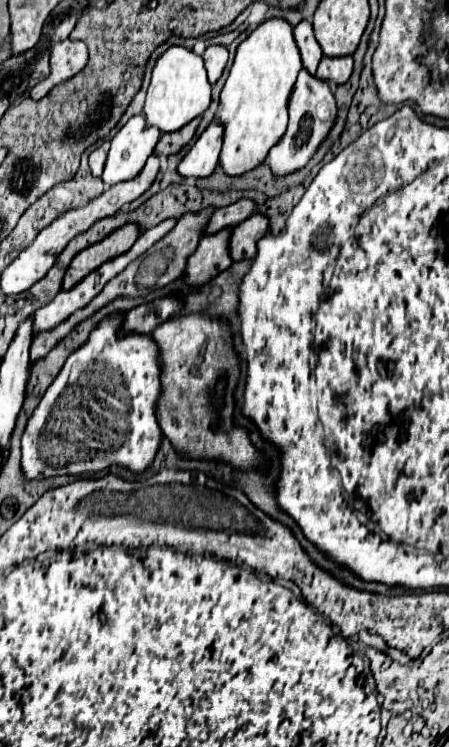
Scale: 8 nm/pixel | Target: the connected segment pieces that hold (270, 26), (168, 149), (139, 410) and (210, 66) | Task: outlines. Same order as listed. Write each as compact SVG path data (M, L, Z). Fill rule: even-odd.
M283 19L265 21L239 45L233 67L221 91L219 109L217 109L217 121L223 125L223 149L221 149L219 165L225 175L239 177L259 167L265 161L271 147L275 147L281 141L287 127L287 99L291 95L299 71L301 71L301 59L293 39L293 27Z
M193 119L191 123L187 123L187 127L183 127L183 131L175 131L171 135L161 135L161 139L155 147L155 155L169 157L169 155L179 153L193 139L199 123L201 123L201 119Z
M111 315L101 321L89 335L89 341L67 357L63 371L51 383L41 403L33 411L23 433L21 471L27 481L47 479L55 475L79 475L103 471L109 465L123 465L141 473L153 459L161 443L159 423L155 423L155 403L161 391L159 383L159 353L151 335L117 337L123 315Z
M221 45L207 47L205 55L203 55L203 61L205 61L207 75L209 75L209 83L213 85L221 77L223 69L227 65L227 47L221 47Z

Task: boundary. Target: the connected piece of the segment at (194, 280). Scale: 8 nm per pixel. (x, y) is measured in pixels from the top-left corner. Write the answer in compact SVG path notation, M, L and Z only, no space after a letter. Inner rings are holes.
M231 229L219 231L219 235L205 235L197 251L187 259L185 283L189 287L203 287L221 271L225 271L233 261L227 251L227 237Z

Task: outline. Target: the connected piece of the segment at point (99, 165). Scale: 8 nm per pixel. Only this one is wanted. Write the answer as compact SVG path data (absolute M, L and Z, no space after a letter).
M105 139L91 155L89 155L89 169L93 173L93 177L99 177L103 173L103 165L107 159L107 151L109 151L109 141Z

